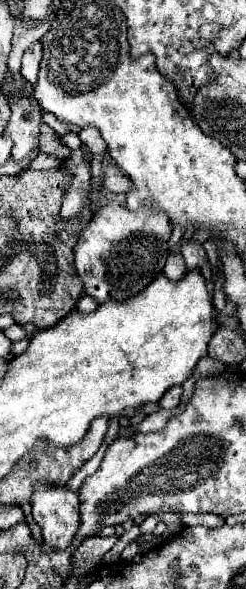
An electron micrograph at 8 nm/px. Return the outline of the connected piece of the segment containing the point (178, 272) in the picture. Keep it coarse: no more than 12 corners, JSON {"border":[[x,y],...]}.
{"border":[[169,254],[163,272],[181,280],[187,272],[181,254]]}

